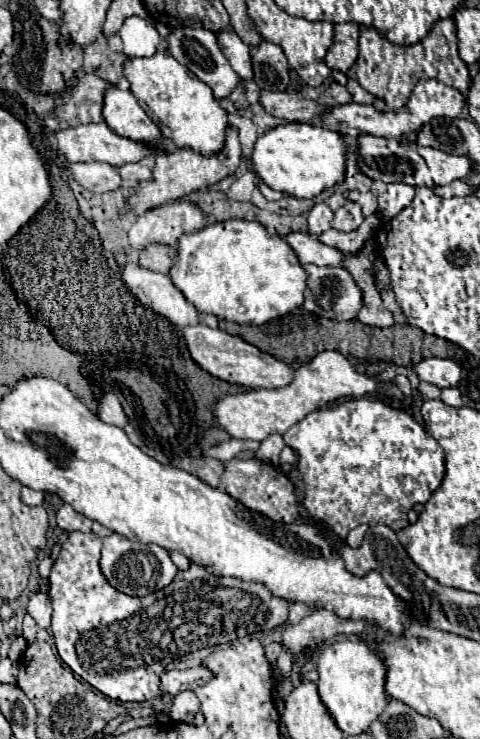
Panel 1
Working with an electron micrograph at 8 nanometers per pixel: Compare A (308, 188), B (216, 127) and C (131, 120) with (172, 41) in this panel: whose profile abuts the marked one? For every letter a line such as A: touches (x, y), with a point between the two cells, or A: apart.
A: apart
B: touches (190, 71)
C: apart

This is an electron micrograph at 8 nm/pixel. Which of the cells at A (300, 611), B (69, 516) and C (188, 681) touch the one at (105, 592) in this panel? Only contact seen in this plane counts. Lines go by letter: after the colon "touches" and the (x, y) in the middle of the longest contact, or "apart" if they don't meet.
A: touches (288, 612)
B: touches (79, 531)
C: touches (160, 682)

